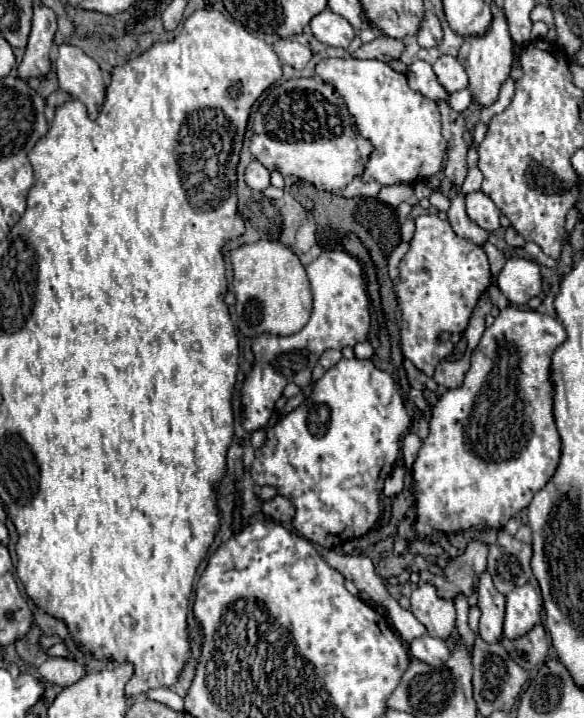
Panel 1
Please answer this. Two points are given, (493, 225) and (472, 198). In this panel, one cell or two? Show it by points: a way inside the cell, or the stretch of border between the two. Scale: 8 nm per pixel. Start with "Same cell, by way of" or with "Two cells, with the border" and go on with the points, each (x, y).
Same cell, by way of (489, 205)

